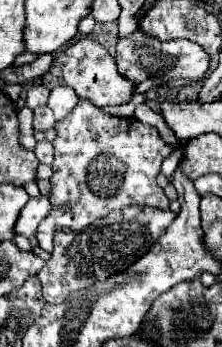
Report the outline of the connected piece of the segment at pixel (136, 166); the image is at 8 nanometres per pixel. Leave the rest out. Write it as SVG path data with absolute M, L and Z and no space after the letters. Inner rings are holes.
M86 99L70 111L68 117L54 123L58 137L54 139L56 157L52 163L50 177L50 203L52 211L40 223L36 231L36 241L48 253L54 245L54 235L58 231L70 229L74 233L86 229L90 221L106 217L110 211L118 211L130 205L150 205L156 209L168 209L170 201L162 187L156 183L162 161L174 151L158 133L156 127L144 125L134 117L112 117L98 109ZM60 205L70 205L72 209L60 211Z

